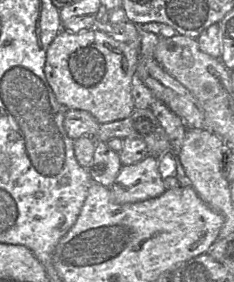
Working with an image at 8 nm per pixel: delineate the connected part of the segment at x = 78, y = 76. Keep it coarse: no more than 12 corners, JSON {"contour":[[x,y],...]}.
{"contour":[[61,30],[45,74],[56,100],[102,125],[135,110],[139,52]]}

